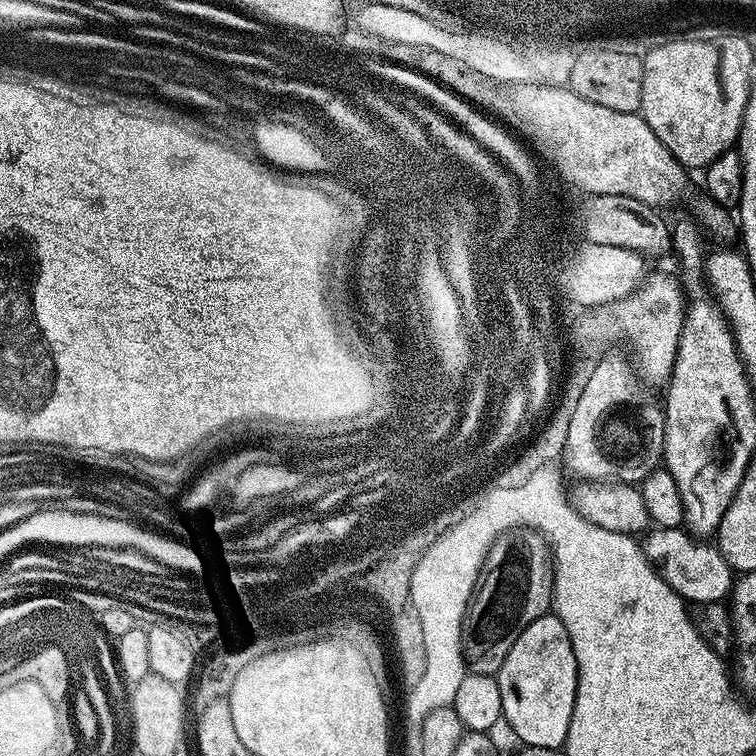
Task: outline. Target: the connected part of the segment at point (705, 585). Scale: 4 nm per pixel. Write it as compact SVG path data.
M656 528L647 533L646 542L643 543L643 549L646 557L655 567L660 568L660 573L670 587L675 590L679 596L690 604L705 605L709 603L719 603L723 601L733 590L735 585L734 570L726 562L724 555L719 548L709 541L700 539L685 529L679 528Z

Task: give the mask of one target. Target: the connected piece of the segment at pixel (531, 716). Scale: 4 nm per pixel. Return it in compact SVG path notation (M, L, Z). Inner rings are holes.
M556 615L539 616L530 622L530 626L526 626L526 630L522 630L522 634L518 634L514 646L510 646L510 654L506 654L506 662L502 662L495 677L502 690L503 723L512 727L512 732L521 740L521 745L563 749L570 730L570 718L574 714L576 679L579 673L570 634L566 634L566 626L562 626Z

